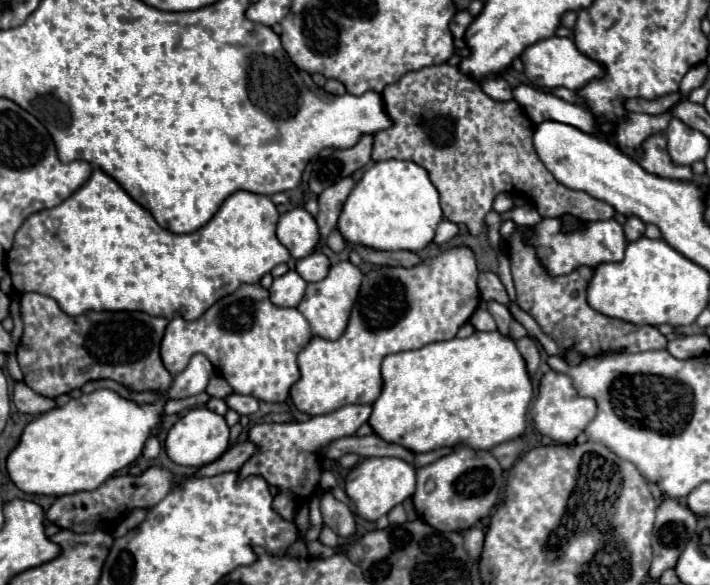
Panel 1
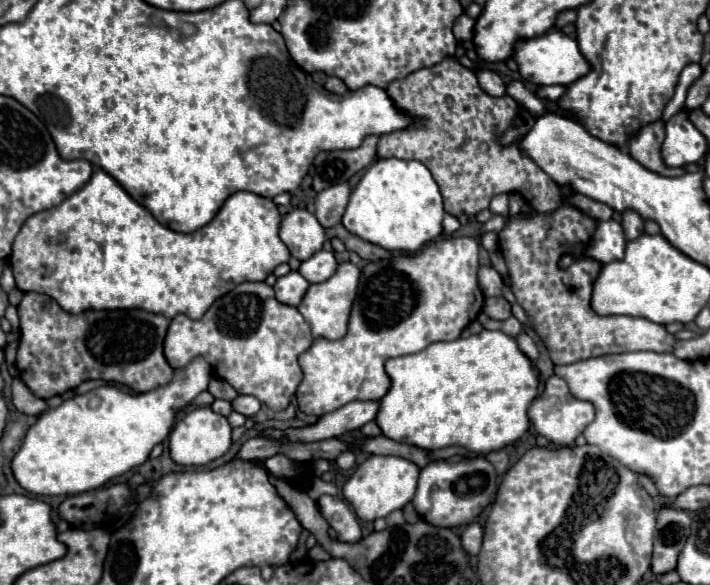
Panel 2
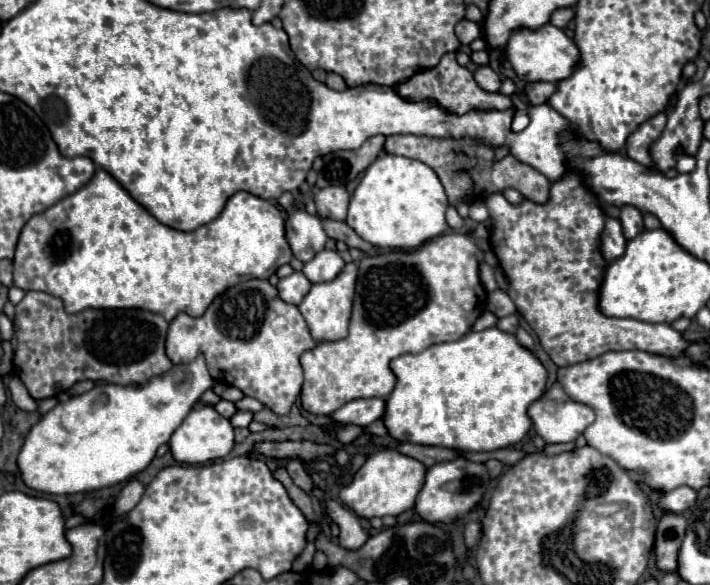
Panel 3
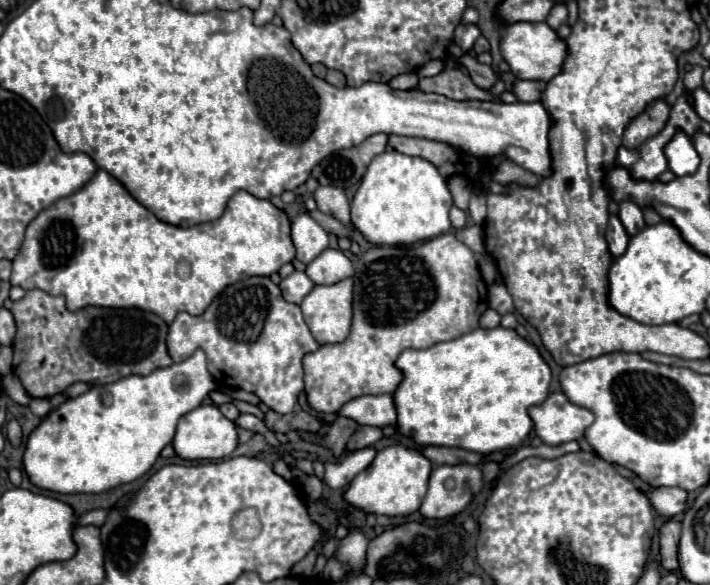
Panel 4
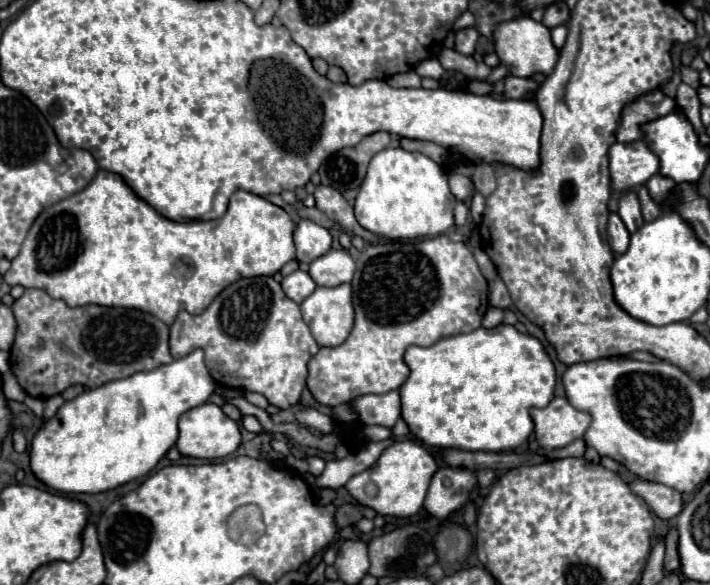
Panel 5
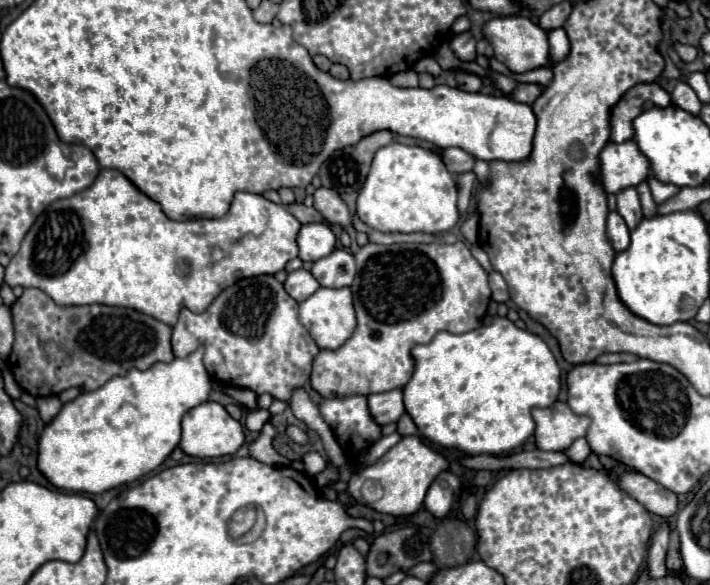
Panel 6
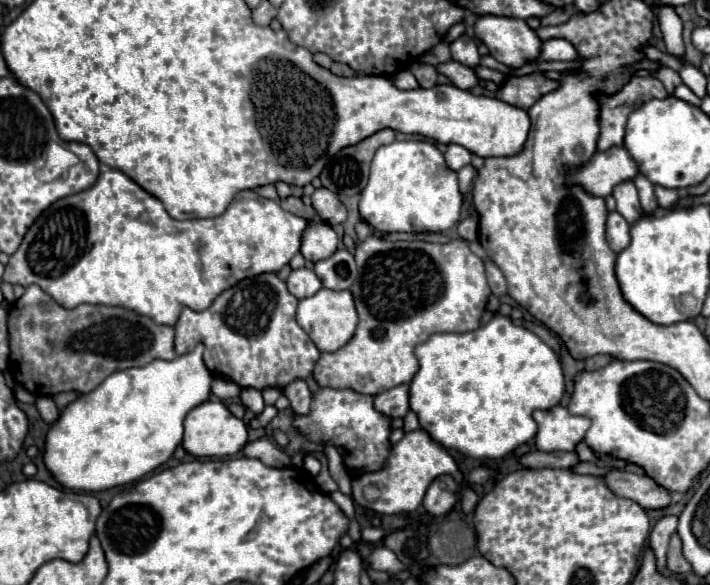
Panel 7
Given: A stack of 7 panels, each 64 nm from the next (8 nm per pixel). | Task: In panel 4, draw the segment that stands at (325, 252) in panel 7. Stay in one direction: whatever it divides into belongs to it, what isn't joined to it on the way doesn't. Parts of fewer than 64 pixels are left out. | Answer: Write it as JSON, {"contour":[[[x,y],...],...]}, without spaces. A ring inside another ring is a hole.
{"contour":[[[304,212],[292,220],[292,242],[296,246],[296,260],[308,264],[328,248],[328,232]]]}

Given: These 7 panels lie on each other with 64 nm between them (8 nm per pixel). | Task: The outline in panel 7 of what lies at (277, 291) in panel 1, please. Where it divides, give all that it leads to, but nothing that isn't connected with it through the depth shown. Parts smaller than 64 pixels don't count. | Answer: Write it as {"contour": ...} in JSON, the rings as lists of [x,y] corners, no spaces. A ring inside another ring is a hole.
{"contour":[[[298,268],[298,270],[292,270],[288,280],[288,290],[298,298],[308,298],[308,296],[314,296],[320,288],[322,288],[322,282],[318,280],[318,276],[314,274],[314,270],[310,268]]]}

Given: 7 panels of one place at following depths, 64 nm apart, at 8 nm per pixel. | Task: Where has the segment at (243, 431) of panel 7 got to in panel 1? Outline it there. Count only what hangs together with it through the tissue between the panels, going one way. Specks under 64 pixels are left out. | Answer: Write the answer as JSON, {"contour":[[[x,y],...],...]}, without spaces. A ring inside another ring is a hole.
{"contour":[[[206,406],[192,408],[186,416],[182,416],[168,432],[166,436],[166,452],[172,462],[182,466],[206,466],[214,460],[218,460],[226,450],[230,442],[230,428],[224,420],[224,416],[208,410]]]}

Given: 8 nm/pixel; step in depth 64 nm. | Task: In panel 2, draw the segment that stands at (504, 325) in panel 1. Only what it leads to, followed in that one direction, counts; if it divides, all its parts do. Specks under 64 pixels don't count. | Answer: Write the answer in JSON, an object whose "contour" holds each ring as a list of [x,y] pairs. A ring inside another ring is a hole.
{"contour":[[[494,296],[494,298],[486,298],[486,306],[484,306],[484,314],[488,314],[490,318],[496,318],[496,320],[504,320],[504,318],[510,318],[512,312],[510,312],[510,304],[504,296]]]}

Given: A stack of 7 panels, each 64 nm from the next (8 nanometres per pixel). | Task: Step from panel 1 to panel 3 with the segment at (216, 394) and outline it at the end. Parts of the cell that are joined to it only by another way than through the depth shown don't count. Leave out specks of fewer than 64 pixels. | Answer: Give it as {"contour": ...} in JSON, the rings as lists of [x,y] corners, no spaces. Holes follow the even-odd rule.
{"contour":[[[214,384],[214,388],[212,388],[220,398],[224,398],[224,400],[230,400],[230,402],[238,402],[238,400],[242,400],[244,398],[244,392],[240,392],[238,388],[234,388],[234,386],[228,386],[228,384]]]}

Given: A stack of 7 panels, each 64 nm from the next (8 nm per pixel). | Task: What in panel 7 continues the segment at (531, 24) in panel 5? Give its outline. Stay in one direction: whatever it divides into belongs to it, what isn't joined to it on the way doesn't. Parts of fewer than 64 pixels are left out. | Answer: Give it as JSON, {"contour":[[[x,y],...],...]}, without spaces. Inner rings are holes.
{"contour":[[[480,16],[474,24],[476,38],[488,46],[492,58],[518,68],[540,54],[540,38],[524,20],[504,16]]]}

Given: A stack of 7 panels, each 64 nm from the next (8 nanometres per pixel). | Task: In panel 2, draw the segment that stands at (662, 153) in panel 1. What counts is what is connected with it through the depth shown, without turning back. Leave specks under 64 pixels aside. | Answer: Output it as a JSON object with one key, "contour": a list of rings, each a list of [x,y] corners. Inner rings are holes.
{"contour":[[[662,120],[650,122],[644,128],[640,128],[638,134],[632,136],[628,152],[636,162],[640,162],[644,168],[652,172],[658,172],[662,176],[682,176],[684,168],[668,168],[662,162],[660,156],[662,140],[664,140],[664,122]]]}

